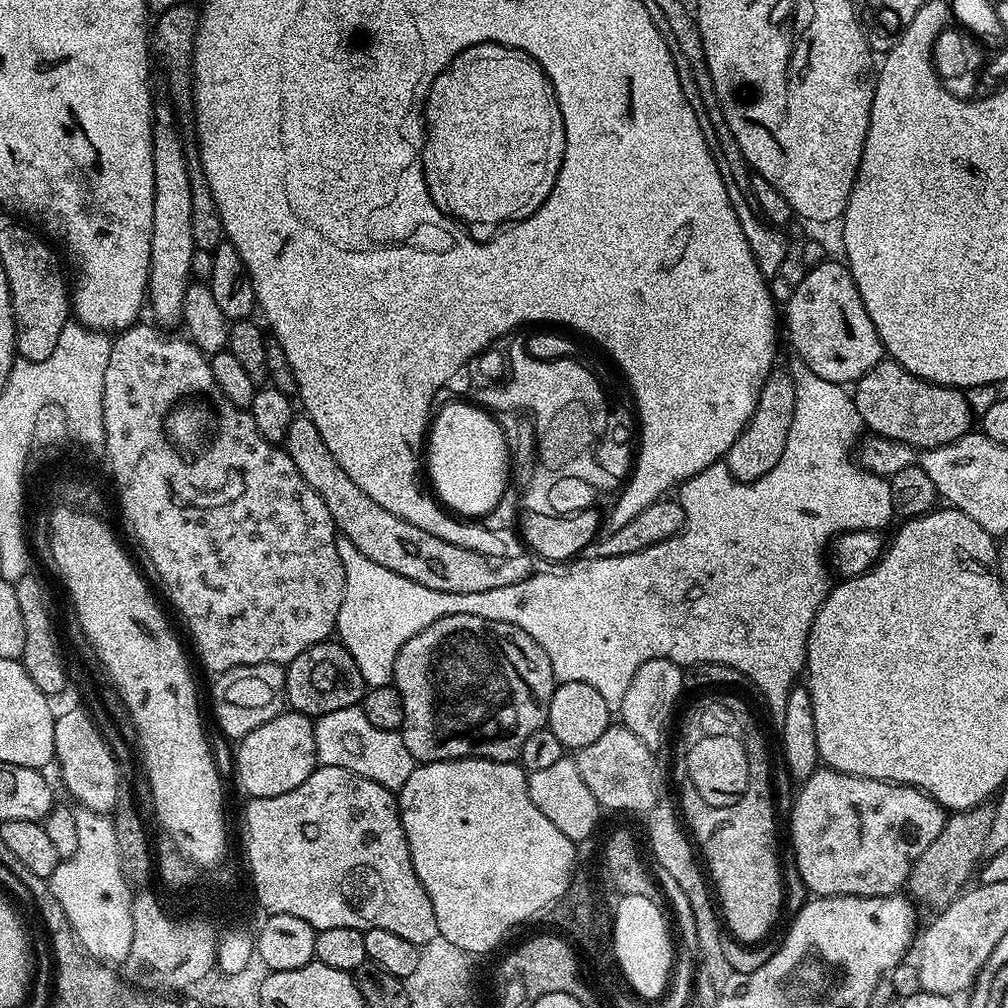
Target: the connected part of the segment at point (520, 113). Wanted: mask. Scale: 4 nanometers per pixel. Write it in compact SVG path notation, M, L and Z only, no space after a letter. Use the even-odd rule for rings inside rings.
M479 44L470 46L465 52L455 56L448 63L448 68L442 70L442 74L438 74L438 78L434 78L434 82L430 86L428 98L424 102L424 122L426 135L422 159L424 175L428 177L428 192L434 198L436 205L457 221L469 220L472 224L501 223L500 225L515 221L535 210L544 201L544 197L550 194L550 190L558 178L558 170L564 157L564 123L562 122L560 100L556 96L552 80L544 73L540 63L522 50L505 48L503 44Z

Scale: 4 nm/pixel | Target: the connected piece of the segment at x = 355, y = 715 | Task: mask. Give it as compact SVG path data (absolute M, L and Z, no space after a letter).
M346 707L331 711L315 721L315 746L317 761L322 765L338 766L356 776L370 778L392 791L399 791L410 778L416 761L407 750L399 732L379 730L370 725L361 707Z

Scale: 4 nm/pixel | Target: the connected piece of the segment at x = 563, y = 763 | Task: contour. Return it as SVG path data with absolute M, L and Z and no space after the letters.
M568 754L558 758L558 762L546 769L527 773L526 794L530 802L538 806L538 810L546 817L546 822L551 822L554 830L562 830L565 841L568 842L590 839L602 815L599 802L594 794L590 794L590 786L586 786L575 759Z

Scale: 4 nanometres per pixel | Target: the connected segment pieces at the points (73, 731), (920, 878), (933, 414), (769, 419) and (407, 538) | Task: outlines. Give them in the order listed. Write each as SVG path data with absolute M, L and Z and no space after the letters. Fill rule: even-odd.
M83 707L68 708L59 713L54 722L55 767L60 767L60 780L81 808L100 813L111 813L118 789L118 766L115 754L95 728L90 714Z
M985 802L976 808L967 808L951 813L945 819L938 838L922 850L918 862L914 862L912 873L908 875L907 891L917 905L925 904L933 910L941 910L965 891L968 879L973 879L978 865L985 859L986 837L994 819L992 804ZM912 891L912 892L911 892Z
M891 358L875 364L854 385L861 425L871 435L885 436L887 440L897 440L917 450L946 446L973 431L972 408L964 396L967 395L959 388L931 384L910 374Z
M773 371L762 386L754 414L748 419L742 434L738 434L734 446L730 446L728 451L726 463L733 478L745 482L757 480L770 474L770 470L778 466L782 450L786 450L786 442L790 438L790 422L794 422L795 401L796 381L787 371Z
M303 414L293 415L290 430L286 430L286 438L282 445L287 452L290 462L298 466L298 474L306 478L306 482L326 502L326 510L330 510L330 518L334 518L336 531L339 535L350 538L370 562L378 562L378 566L386 566L386 570L394 570L394 574L402 574L402 578L410 578L410 582L418 582L422 586L430 586L430 590L446 590L450 594L479 594L482 590L495 590L501 586L514 586L514 582L522 582L533 575L533 557L517 554L508 556L505 560L492 560L486 554L477 554L475 550L466 550L462 546L450 546L450 542L442 542L442 538L434 538L434 534L426 534L426 530L418 530L418 526L406 522L406 518L398 518L398 514L390 514L390 510L382 510L366 490L361 490L356 483L338 466L334 454L322 442L322 434L318 434L318 426L310 422L310 418Z

